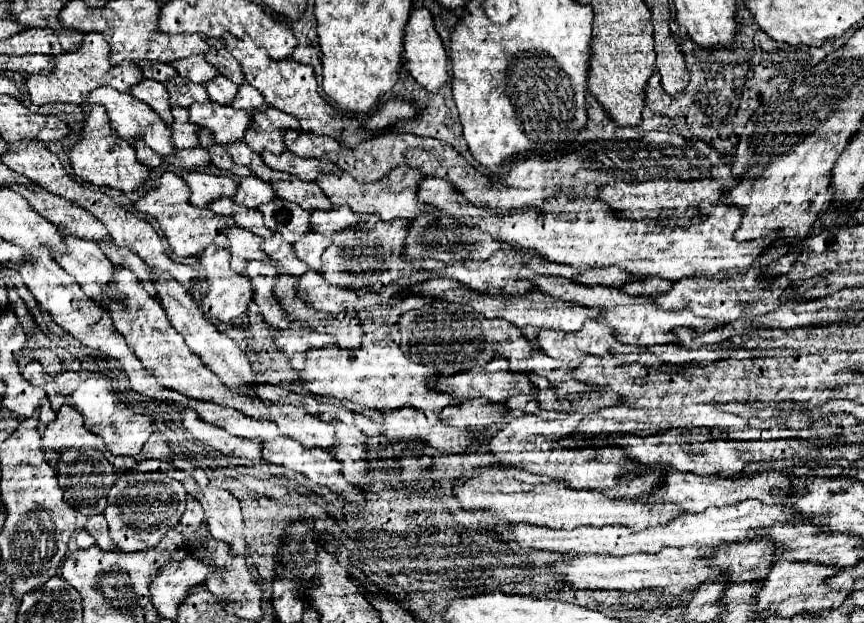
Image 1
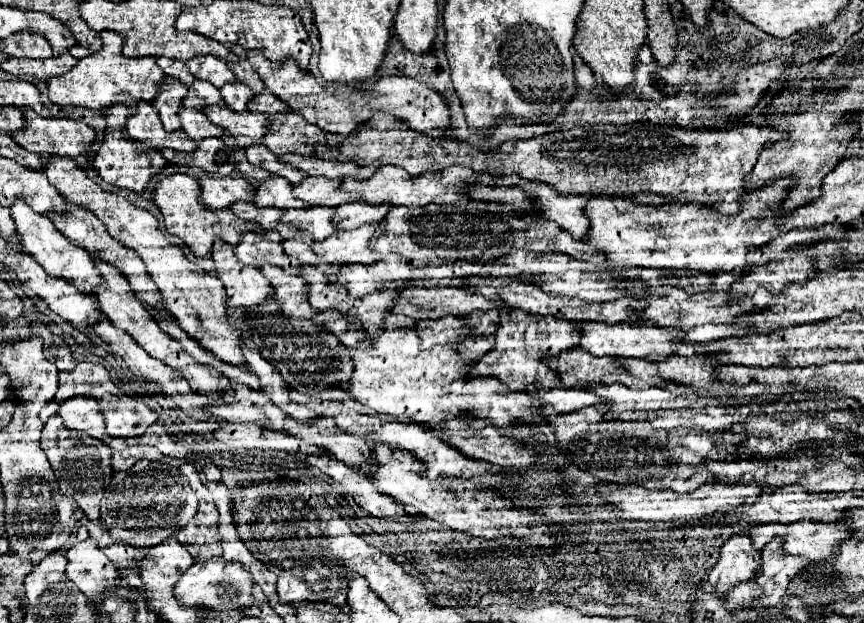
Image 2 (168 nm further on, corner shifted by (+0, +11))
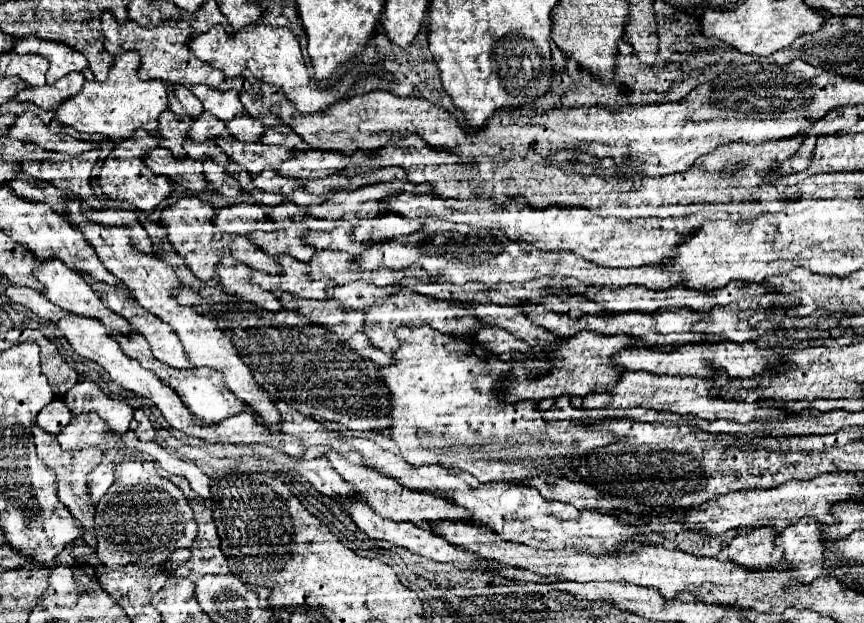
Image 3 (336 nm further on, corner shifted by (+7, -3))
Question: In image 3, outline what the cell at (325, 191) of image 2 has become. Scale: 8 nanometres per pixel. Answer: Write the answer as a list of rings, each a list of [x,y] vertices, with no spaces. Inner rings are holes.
[[[393,180],[393,182],[379,182],[379,184],[369,184],[369,186],[363,186],[359,190],[347,191],[347,190],[337,190],[330,192],[329,199],[319,205],[308,206],[309,213],[315,218],[325,218],[329,212],[329,216],[333,218],[341,218],[343,214],[381,214],[381,208],[377,206],[379,200],[387,198],[389,194],[395,194],[395,192],[411,192],[411,194],[427,194],[429,192],[429,184],[411,184],[407,180]]]

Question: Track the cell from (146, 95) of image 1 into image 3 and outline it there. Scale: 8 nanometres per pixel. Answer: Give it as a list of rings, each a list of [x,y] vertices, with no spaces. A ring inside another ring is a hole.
[[[173,110],[161,112],[159,116],[159,128],[155,136],[159,138],[163,148],[169,148],[175,156],[183,156],[181,142],[187,138],[187,130],[191,126],[191,118],[177,116]]]

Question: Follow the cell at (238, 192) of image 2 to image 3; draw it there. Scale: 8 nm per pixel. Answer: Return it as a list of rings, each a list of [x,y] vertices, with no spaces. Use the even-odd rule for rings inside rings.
[[[233,204],[233,206],[223,206],[217,208],[213,226],[221,232],[231,232],[231,234],[249,234],[251,232],[251,222],[267,218],[265,206],[259,204]]]

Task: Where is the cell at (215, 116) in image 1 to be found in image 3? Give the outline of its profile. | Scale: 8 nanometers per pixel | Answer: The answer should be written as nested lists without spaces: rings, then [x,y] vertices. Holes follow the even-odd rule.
[[[235,138],[215,140],[215,144],[223,148],[233,162],[239,162],[251,174],[269,170],[271,166],[279,164],[283,158],[289,158],[291,154],[289,150],[283,150],[283,146],[265,146],[261,142],[239,142]]]

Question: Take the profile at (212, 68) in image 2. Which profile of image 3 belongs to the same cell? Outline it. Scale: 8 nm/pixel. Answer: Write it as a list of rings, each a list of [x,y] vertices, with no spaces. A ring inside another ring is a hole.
[[[197,84],[191,88],[191,92],[201,100],[203,108],[217,116],[219,120],[227,122],[239,114],[243,114],[243,104],[239,102],[237,92],[215,92],[213,88],[207,88],[205,84]]]

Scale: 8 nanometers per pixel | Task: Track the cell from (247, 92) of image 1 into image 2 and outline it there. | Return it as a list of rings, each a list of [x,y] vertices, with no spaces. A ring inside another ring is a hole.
[[[264,90],[264,94],[260,94],[260,96],[254,96],[254,100],[248,104],[248,110],[266,114],[268,118],[272,118],[276,114],[290,112],[290,108],[282,100],[278,100],[274,94],[270,94],[268,90]]]

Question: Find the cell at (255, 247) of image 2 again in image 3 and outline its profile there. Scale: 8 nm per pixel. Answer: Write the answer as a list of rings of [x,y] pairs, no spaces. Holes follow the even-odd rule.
[[[287,254],[276,256],[279,264],[283,268],[283,274],[273,275],[275,284],[281,286],[276,290],[290,293],[296,298],[325,300],[328,298],[326,290],[331,286],[331,281],[327,278],[314,281],[307,275],[309,267],[306,263],[300,262]]]

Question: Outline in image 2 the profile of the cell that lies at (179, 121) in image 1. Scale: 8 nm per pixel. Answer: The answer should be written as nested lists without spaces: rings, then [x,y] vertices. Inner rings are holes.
[[[182,108],[178,112],[180,120],[182,120],[182,130],[194,140],[194,142],[200,142],[204,138],[222,138],[226,132],[220,128],[220,126],[214,126],[206,114],[198,114],[198,110],[186,110]]]

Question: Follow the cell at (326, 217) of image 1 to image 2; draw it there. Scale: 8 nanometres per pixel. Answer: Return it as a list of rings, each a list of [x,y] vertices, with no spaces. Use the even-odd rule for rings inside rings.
[[[344,204],[334,210],[334,224],[340,230],[356,230],[364,224],[376,224],[386,216],[386,206],[370,206],[370,204]]]

